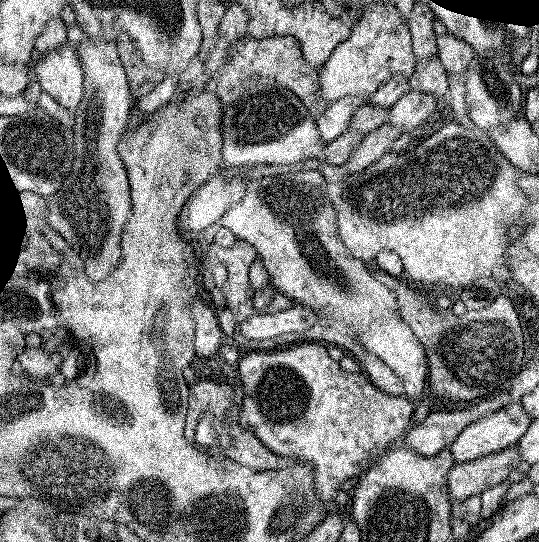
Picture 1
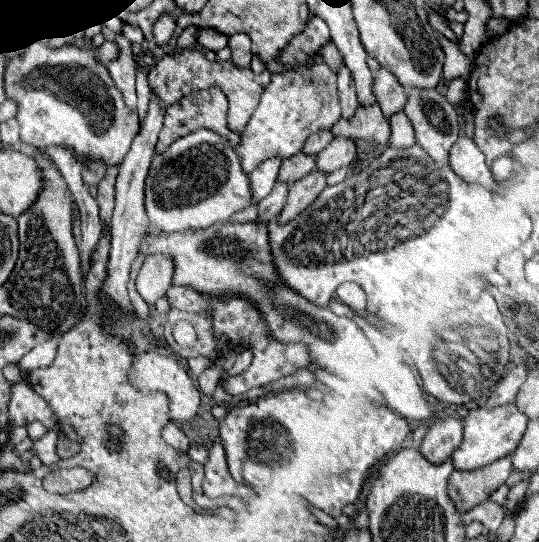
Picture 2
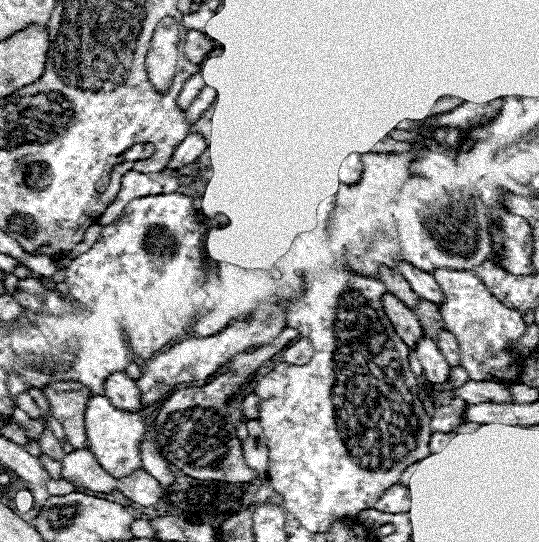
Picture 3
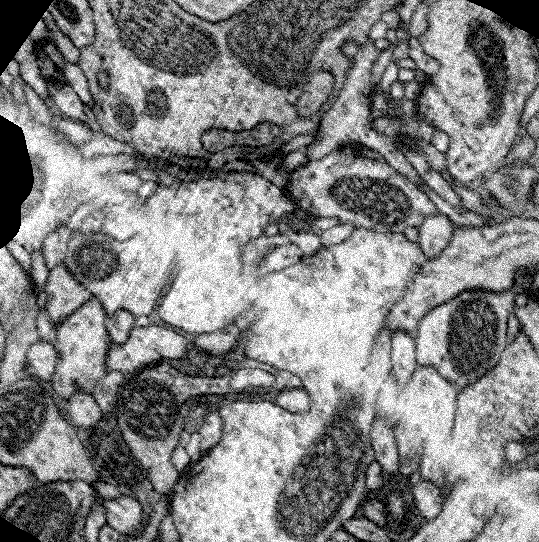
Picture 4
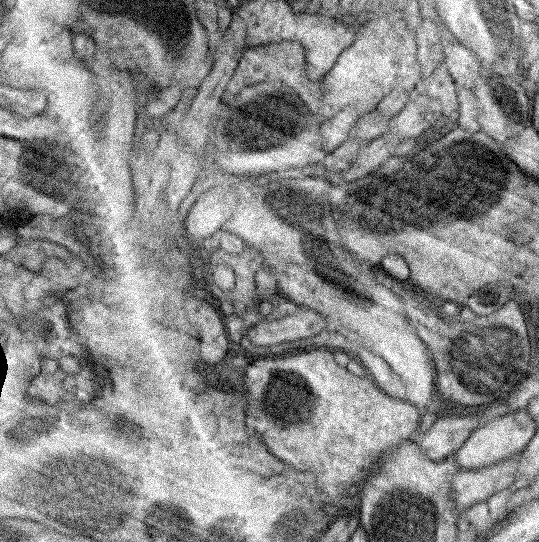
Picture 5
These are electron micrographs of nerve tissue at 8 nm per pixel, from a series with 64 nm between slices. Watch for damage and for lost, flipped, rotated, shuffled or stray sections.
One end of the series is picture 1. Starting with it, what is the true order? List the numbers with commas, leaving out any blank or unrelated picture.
1, 5, 2, 3, 4

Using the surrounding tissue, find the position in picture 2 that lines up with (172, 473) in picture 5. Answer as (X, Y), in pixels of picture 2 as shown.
(155, 521)

